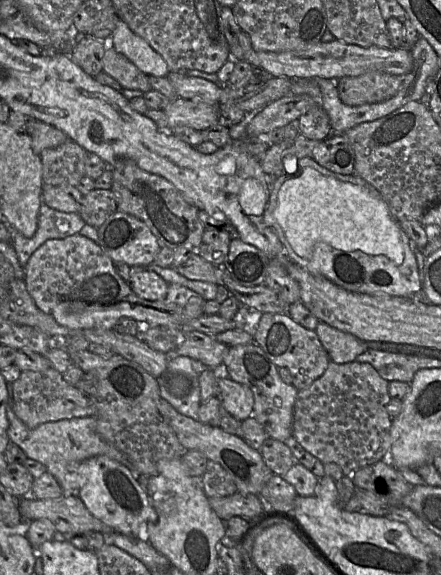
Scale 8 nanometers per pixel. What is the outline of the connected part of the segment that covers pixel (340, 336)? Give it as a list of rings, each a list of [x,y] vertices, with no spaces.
[[[319,322],[315,331],[331,361],[338,364],[356,361],[358,355],[373,349],[369,341],[363,341],[325,322]]]

